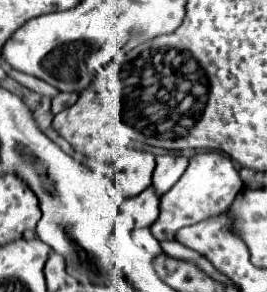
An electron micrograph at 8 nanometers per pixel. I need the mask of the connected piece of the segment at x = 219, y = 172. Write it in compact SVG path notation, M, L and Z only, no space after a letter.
M215 151L197 153L189 159L189 167L181 175L179 183L175 183L175 187L171 187L171 191L161 197L161 213L157 221L149 227L149 231L157 241L173 241L175 233L181 227L195 225L203 219L221 215L221 211L227 211L241 189L243 183L239 171L225 153Z

